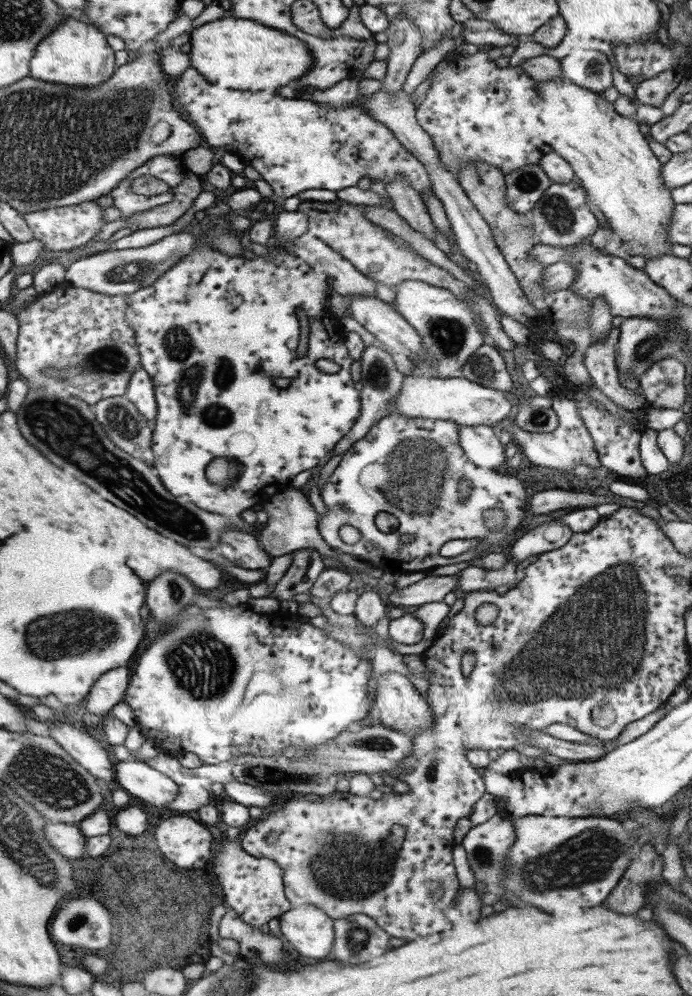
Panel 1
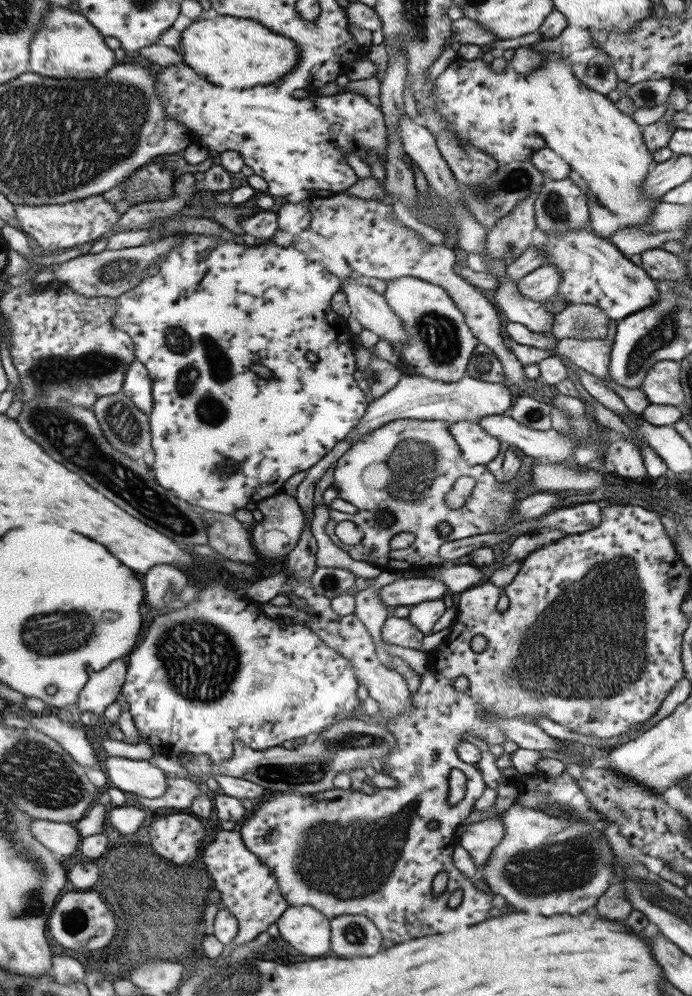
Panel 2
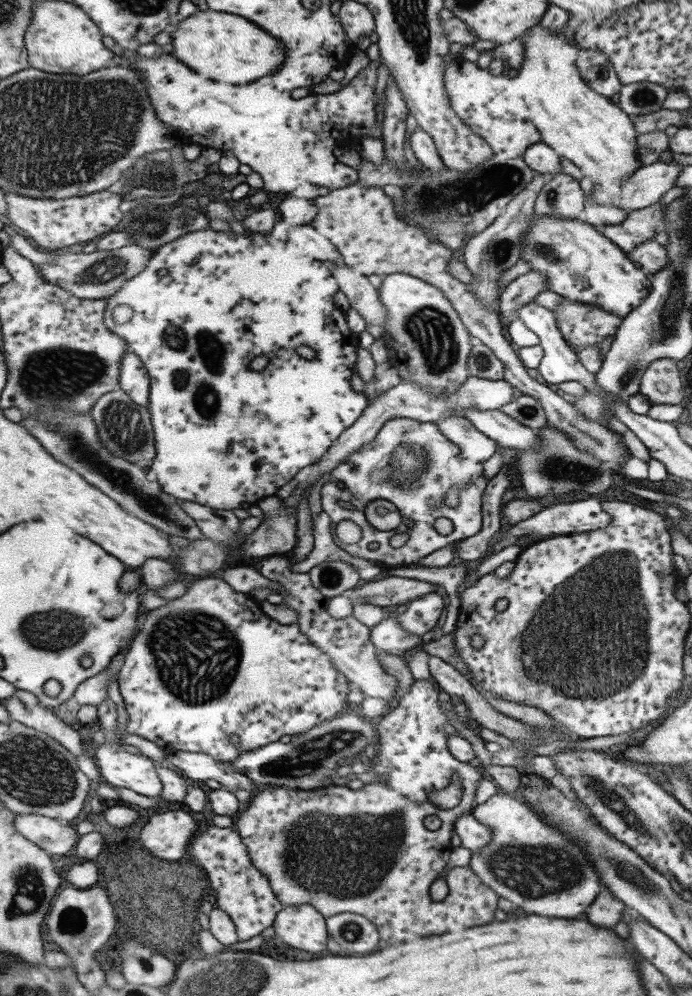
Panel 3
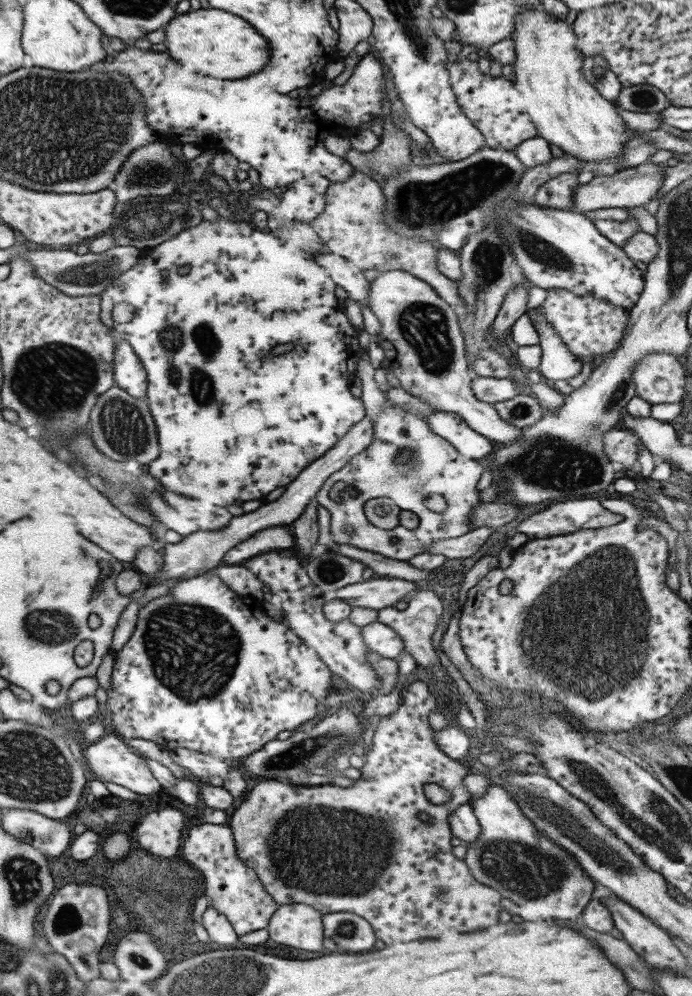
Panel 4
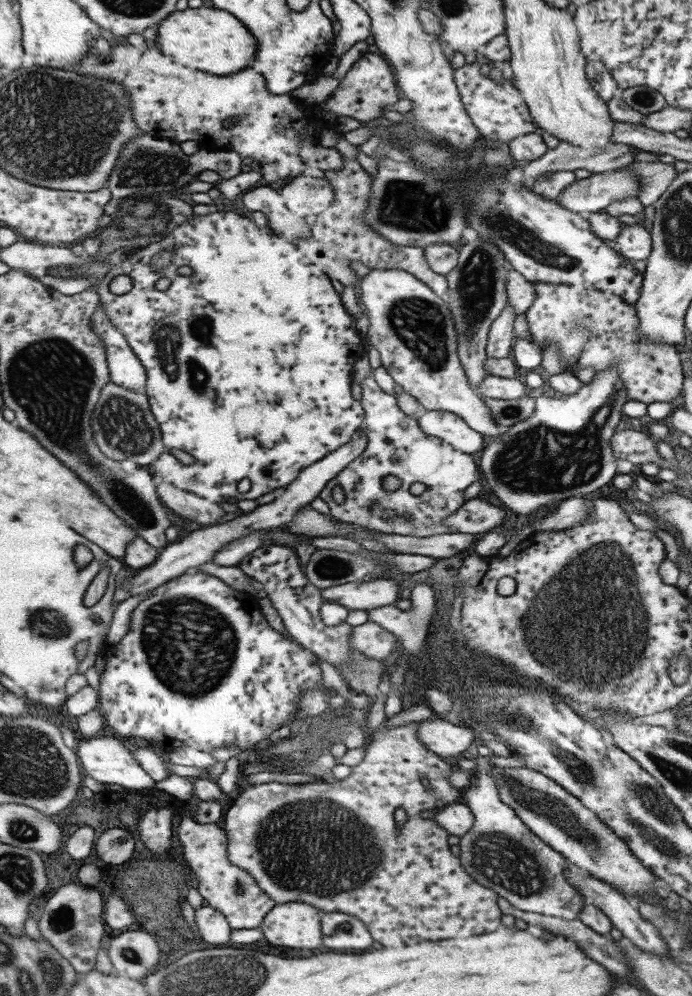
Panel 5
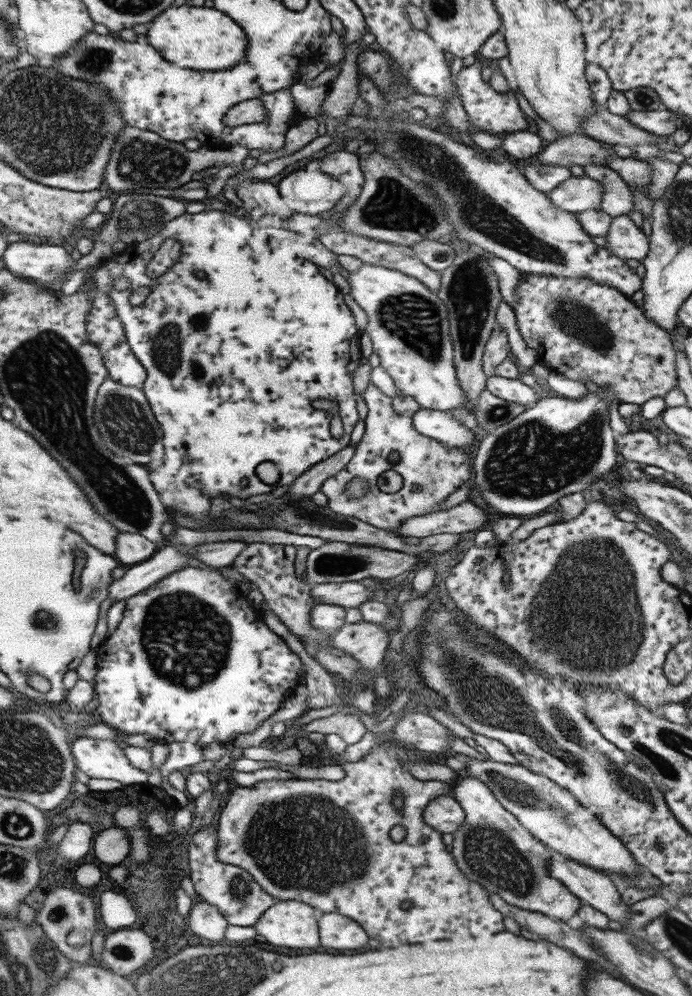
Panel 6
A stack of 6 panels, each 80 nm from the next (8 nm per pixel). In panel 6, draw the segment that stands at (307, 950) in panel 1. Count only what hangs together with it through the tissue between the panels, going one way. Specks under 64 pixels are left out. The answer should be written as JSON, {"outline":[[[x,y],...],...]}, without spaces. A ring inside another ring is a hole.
{"outline":[[[278,900],[254,927],[267,943],[289,948],[317,948],[321,944],[321,910],[305,902]]]}

